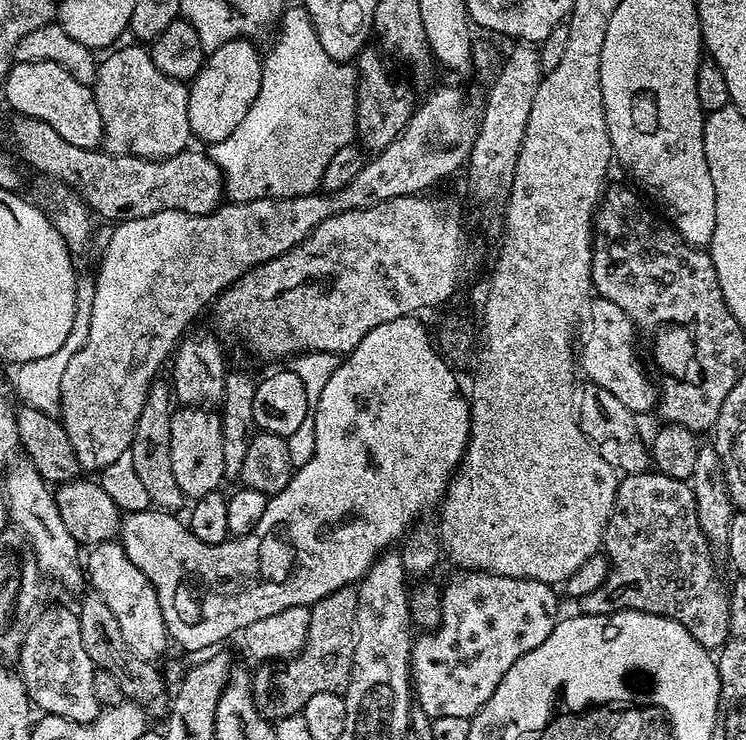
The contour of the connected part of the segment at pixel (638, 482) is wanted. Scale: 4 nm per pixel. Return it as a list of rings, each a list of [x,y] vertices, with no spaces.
[[[649,470],[619,477],[612,512],[608,516],[608,532],[632,532],[629,536],[616,536],[607,541],[608,577],[598,590],[579,597],[579,611],[586,616],[608,616],[611,612],[645,612],[665,616],[690,630],[690,636],[703,648],[719,650],[730,639],[729,589],[716,577],[716,564],[712,561],[714,549],[698,526],[696,503],[692,485],[687,480],[663,476]]]

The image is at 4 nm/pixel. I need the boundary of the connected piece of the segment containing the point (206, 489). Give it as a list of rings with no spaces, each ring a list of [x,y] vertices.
[[[180,406],[170,418],[170,463],[174,478],[185,497],[195,498],[217,491],[220,480],[225,479],[222,458],[222,434],[220,417],[208,408]]]

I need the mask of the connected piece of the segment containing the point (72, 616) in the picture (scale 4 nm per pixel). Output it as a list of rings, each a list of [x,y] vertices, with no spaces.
[[[45,607],[43,611],[39,613],[33,619],[32,623],[28,625],[28,632],[24,635],[24,645],[20,647],[18,653],[18,661],[20,660],[20,668],[18,667],[18,675],[20,681],[24,683],[24,688],[28,692],[28,699],[41,713],[50,716],[61,716],[66,718],[70,722],[78,722],[79,724],[89,724],[94,722],[100,717],[102,706],[98,702],[98,698],[94,698],[94,674],[96,673],[97,667],[93,664],[90,654],[86,654],[86,646],[82,646],[82,630],[80,629],[80,617],[75,611],[72,612],[68,608],[48,608]]]

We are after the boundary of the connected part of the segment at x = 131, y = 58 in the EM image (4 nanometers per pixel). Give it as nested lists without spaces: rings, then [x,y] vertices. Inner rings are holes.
[[[131,43],[109,51],[105,55],[109,56],[99,61],[96,83],[91,85],[98,114],[102,114],[102,148],[112,156],[165,160],[185,151],[189,147],[188,140],[193,139],[188,113],[189,85],[162,74],[162,70],[154,66],[151,51],[139,43]]]

